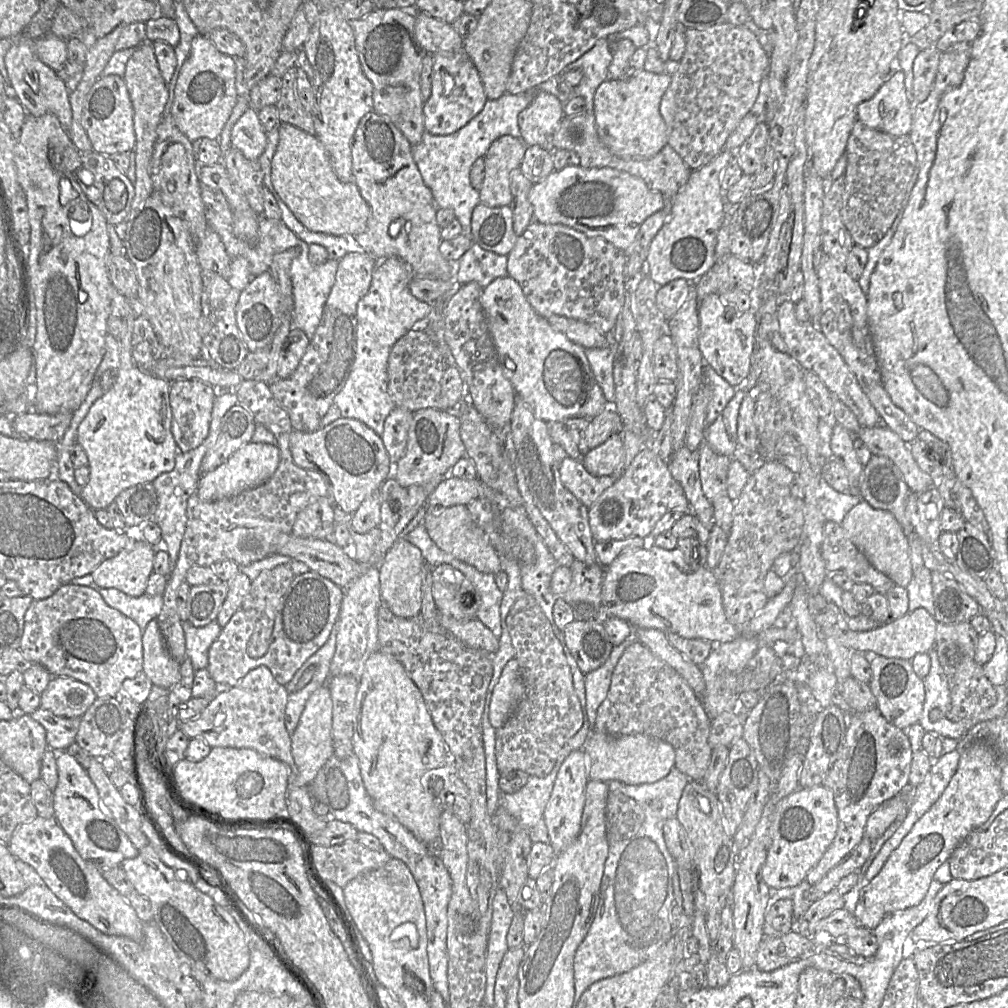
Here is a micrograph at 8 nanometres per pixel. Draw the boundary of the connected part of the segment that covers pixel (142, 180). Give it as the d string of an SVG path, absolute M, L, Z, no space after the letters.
M143 42L134 48L134 52L126 64L123 76L133 107L133 127L135 133L135 195L131 203L131 211L136 210L153 192L149 175L149 163L155 141L157 127L163 119L163 111L168 100L168 86L164 81L155 58L152 43Z

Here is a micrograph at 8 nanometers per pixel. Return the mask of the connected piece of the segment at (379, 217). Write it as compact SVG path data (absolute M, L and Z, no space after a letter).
M371 111L363 116L356 128L352 137L351 155L352 181L370 209L366 230L350 238L353 246L368 253L378 262L389 257L397 257L409 266L416 277L453 281L454 264L443 258L439 252L442 238L441 229L436 221L438 208L414 161L411 144L403 133L389 117Z

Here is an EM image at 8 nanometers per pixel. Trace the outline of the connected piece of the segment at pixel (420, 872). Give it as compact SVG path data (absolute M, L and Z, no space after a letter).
M351 754L345 759L339 759L332 755L308 785L308 790L313 798L328 807L331 818L350 823L358 831L374 835L391 857L402 860L409 868L418 886L426 917L429 974L435 990L439 992L448 1005L450 994L447 982L447 910L452 895L452 880L442 859L438 854L432 853L429 846L419 841L396 819L374 808L363 784L358 758L355 754Z

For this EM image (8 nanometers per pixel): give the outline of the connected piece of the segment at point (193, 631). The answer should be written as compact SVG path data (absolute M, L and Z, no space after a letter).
M217 620L204 627L195 627L189 621L183 621L185 634L186 656L190 658L195 671L207 669L208 652L213 642L218 638L222 628Z

